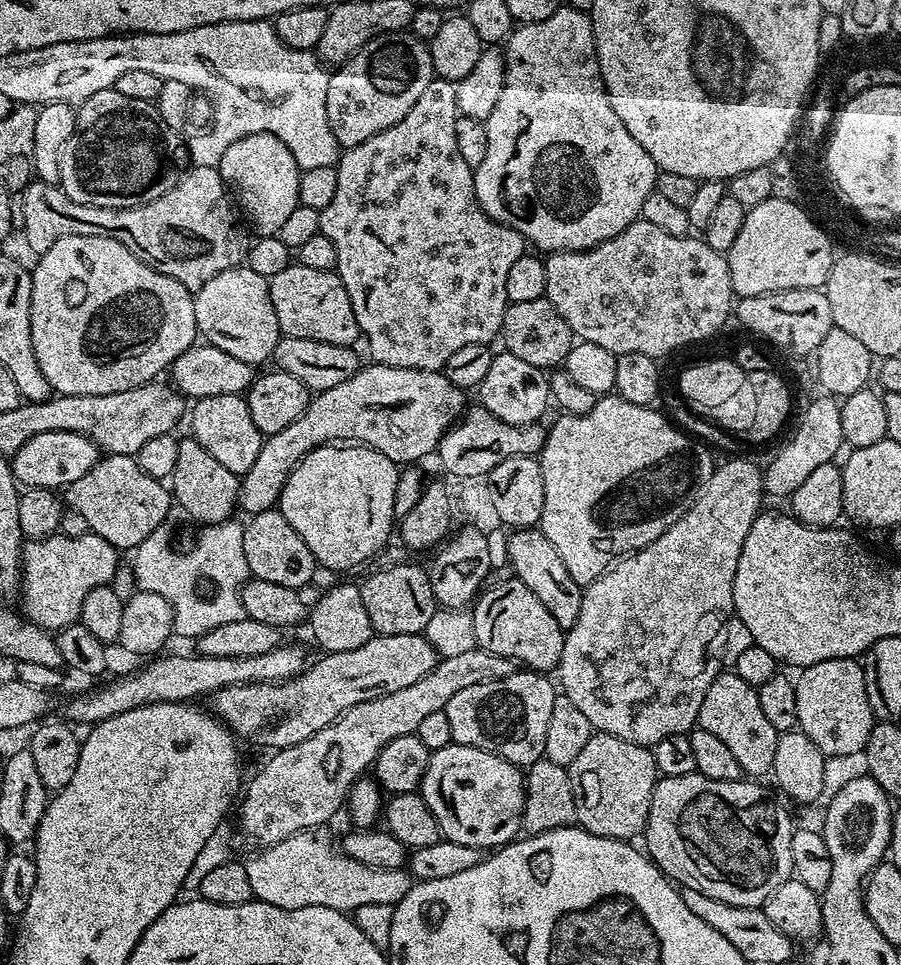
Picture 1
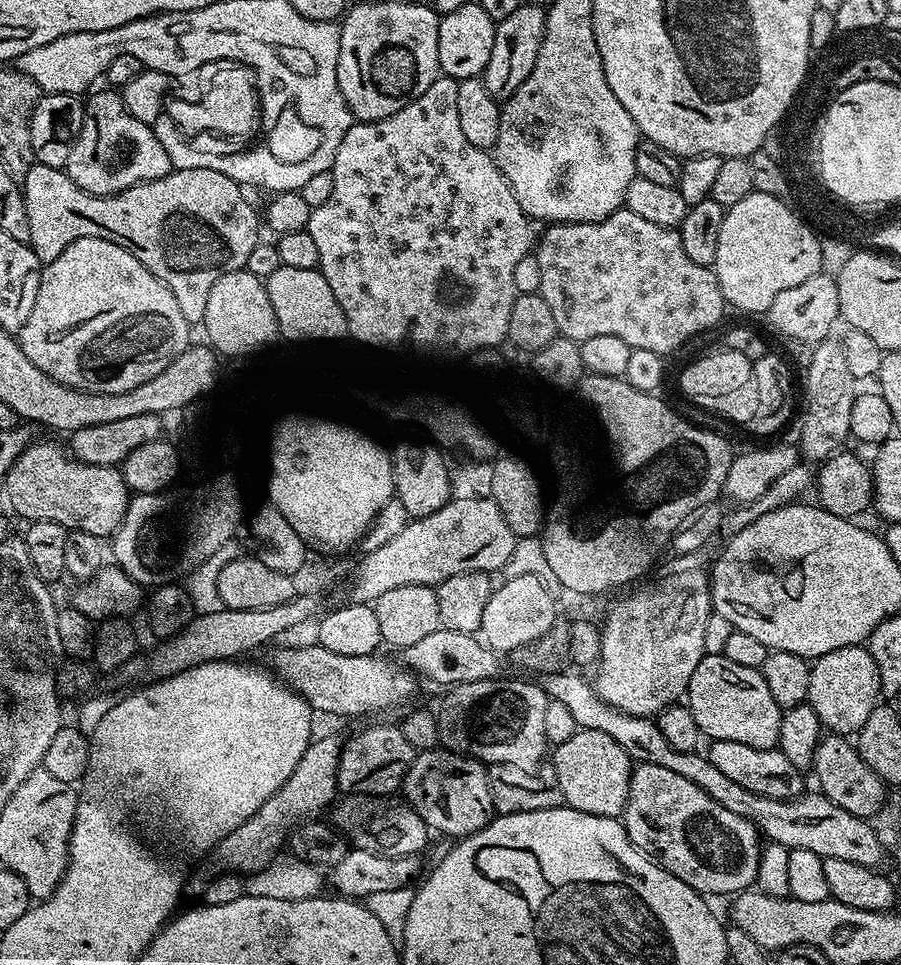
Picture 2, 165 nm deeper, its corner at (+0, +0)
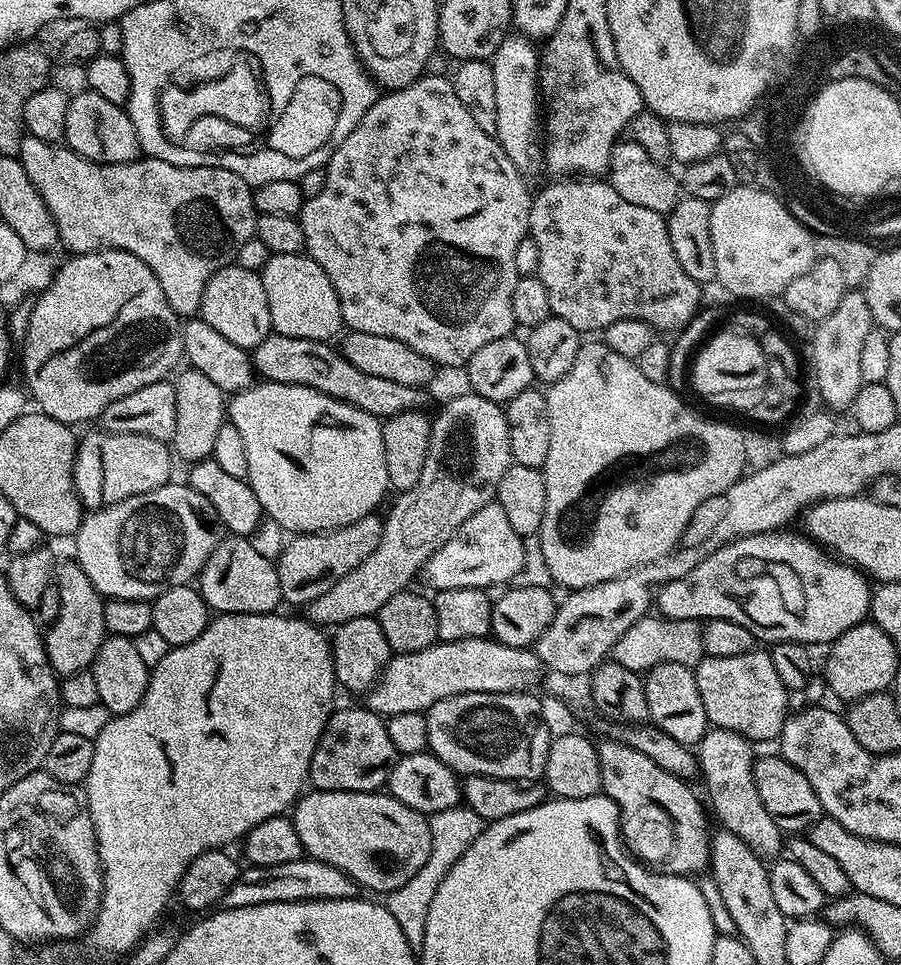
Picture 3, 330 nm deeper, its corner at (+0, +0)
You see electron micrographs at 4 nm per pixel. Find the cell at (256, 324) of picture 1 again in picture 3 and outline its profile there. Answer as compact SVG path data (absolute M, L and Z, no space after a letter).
M235 266L218 270L210 278L202 294L198 316L214 326L214 330L218 330L222 338L239 348L256 348L273 331L270 306L266 302L266 290L260 281L260 273Z

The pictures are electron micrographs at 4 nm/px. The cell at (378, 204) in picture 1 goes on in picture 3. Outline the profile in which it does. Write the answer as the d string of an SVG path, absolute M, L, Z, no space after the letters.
M425 74L419 80L415 80L405 88L393 88L377 95L374 106L366 110L366 114L350 130L348 137L344 139L334 150L326 167L326 182L318 194L307 197L304 208L298 217L302 230L304 231L304 246L307 255L312 257L322 270L326 270L326 278L334 286L340 303L341 321L351 331L362 334L382 334L386 338L394 338L398 342L406 342L410 350L418 350L433 365L444 368L456 368L467 365L470 358L482 346L494 342L494 338L511 336L514 332L514 321L512 318L512 307L510 298L514 294L514 286L517 282L514 270L514 250L518 250L518 242L529 235L530 229L530 206L532 196L526 185L525 177L506 158L506 150L502 150L500 141L495 135L478 127L474 117L462 106L458 94L454 94L454 86L451 79L445 76L431 76Z

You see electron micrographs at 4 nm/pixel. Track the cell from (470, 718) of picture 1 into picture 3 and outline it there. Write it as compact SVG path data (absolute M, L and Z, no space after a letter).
M528 690L522 692L471 692L470 694L458 694L450 698L442 698L442 702L434 702L434 706L428 708L426 715L428 717L426 722L428 747L432 755L437 756L446 766L450 766L453 772L464 776L497 776L498 778L510 778L511 780L536 780L543 777L550 737L546 730L546 722L542 722L539 695Z

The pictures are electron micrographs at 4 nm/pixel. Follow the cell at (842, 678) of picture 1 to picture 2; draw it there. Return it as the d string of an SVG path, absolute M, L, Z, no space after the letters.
M867 647L830 650L830 654L815 657L811 666L806 703L812 707L814 714L818 714L821 725L829 733L845 738L859 732L862 722L870 718L870 710L874 710L882 700L878 666L874 666L874 658Z

